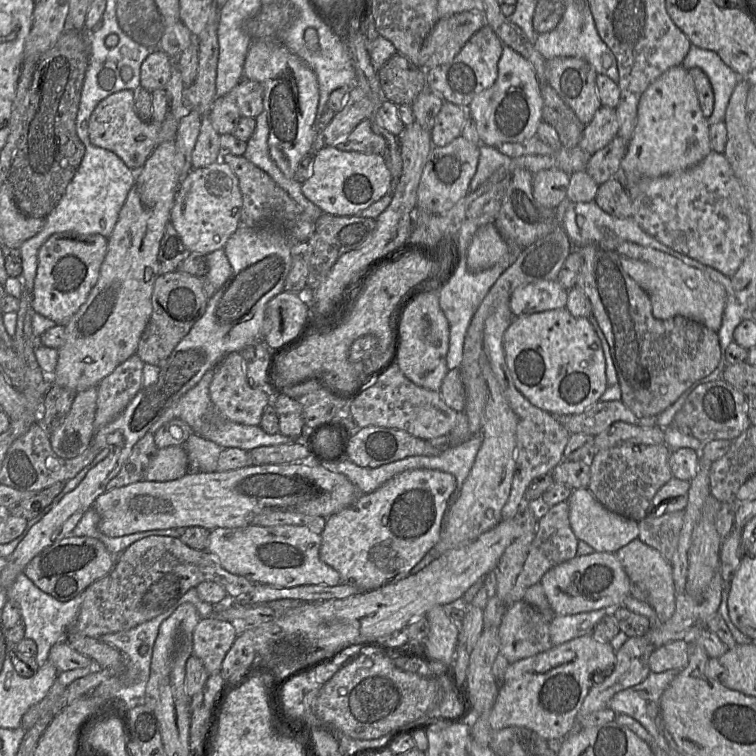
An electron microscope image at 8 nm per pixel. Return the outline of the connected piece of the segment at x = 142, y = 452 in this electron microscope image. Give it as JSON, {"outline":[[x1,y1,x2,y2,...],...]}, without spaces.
{"outline":[[148,431,133,446,130,456,118,474,108,482,107,491,144,480,147,468,158,450,154,441,154,433]]}

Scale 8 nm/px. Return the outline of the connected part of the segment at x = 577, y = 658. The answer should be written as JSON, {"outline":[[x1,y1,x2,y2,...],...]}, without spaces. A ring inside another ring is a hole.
{"outline":[[592,634,574,638,561,645,538,653,534,656,510,663,505,670,502,683,498,685,498,695,492,709,473,717,471,736,481,746,489,746,494,732,510,726,530,729,547,741,557,744,564,739,575,725,578,711,588,694,592,677,596,673,609,674,616,663,616,652,609,642,596,639]]}

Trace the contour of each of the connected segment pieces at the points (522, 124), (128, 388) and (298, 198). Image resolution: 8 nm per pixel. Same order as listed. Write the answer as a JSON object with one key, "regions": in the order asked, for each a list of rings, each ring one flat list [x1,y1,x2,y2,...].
{"regions":[[[504,45,495,83,475,95,467,108,469,116,476,122,480,143,498,147,503,143,522,142,536,137,542,121,543,99,540,85,530,62]],[[133,354,97,385,95,432,114,421,142,388,144,362]],[[263,111,255,120,256,128,253,135,247,141,247,149,243,157,266,172,282,189,284,189,305,214,310,217,310,221,316,221,323,214,322,210,302,194,302,183,299,183,295,179,287,178,269,155,267,143,269,127,266,113]]]}

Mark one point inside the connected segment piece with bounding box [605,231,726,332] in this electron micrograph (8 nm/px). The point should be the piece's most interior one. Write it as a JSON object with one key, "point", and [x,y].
{"point":[674,288]}

